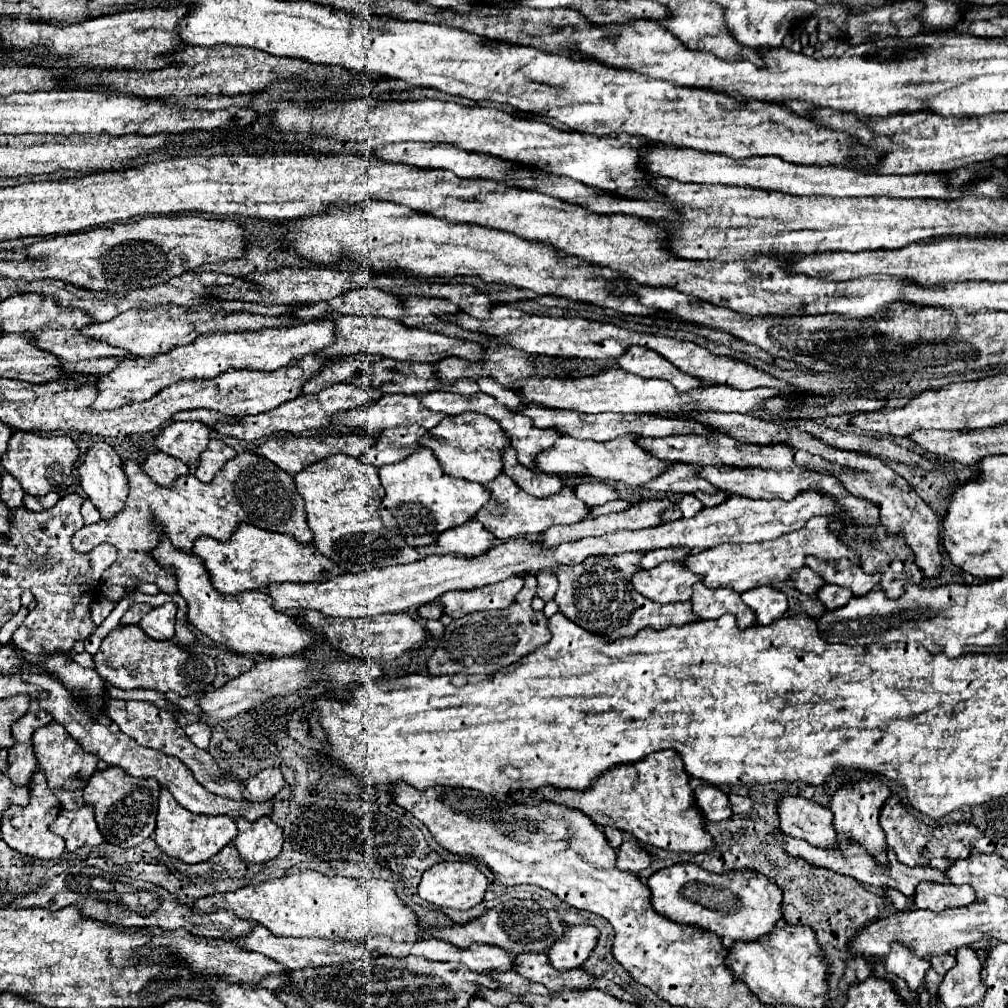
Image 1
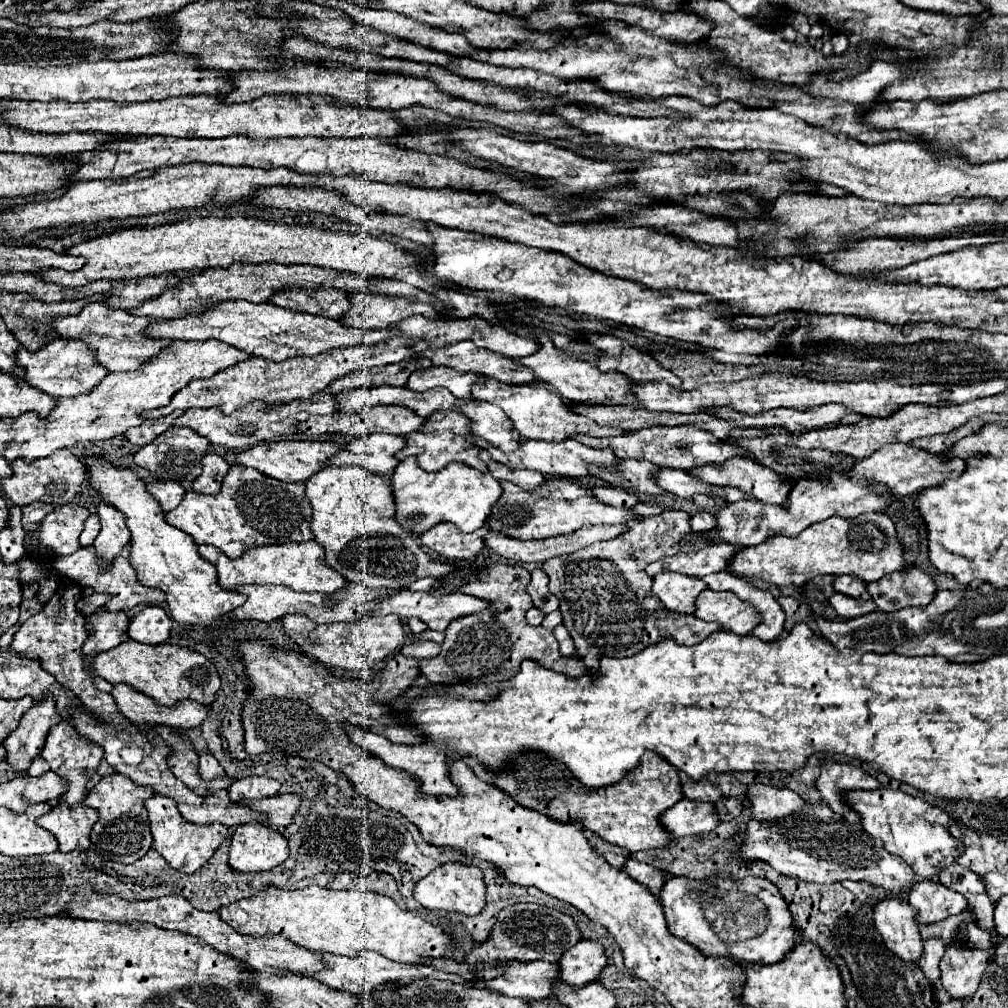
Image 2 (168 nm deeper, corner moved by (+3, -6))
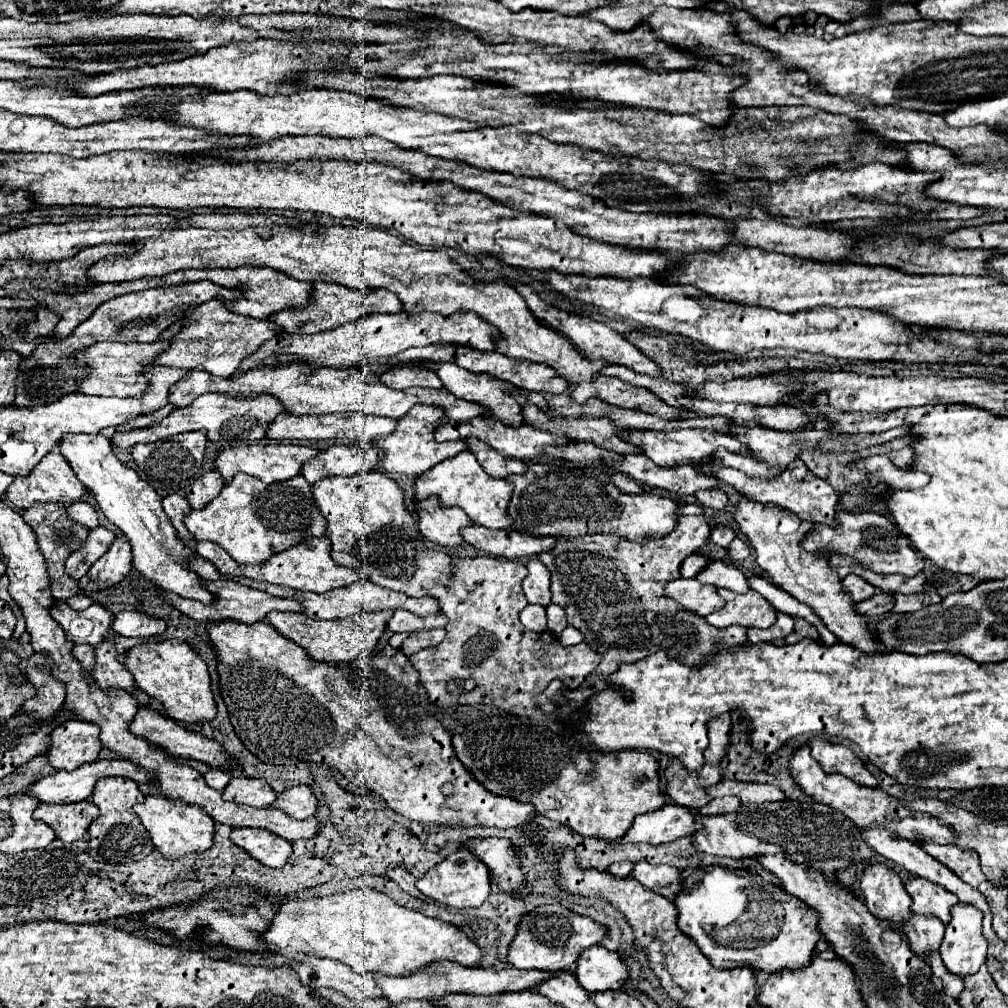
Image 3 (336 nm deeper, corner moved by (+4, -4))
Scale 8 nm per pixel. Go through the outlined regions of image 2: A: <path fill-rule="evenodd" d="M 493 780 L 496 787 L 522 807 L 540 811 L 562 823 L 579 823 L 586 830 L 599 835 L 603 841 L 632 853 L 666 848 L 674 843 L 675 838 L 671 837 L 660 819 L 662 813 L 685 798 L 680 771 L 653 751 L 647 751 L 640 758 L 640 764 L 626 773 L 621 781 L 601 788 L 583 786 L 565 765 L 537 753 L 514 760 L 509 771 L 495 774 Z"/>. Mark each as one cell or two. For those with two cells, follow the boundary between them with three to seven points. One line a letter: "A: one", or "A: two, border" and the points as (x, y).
A: one

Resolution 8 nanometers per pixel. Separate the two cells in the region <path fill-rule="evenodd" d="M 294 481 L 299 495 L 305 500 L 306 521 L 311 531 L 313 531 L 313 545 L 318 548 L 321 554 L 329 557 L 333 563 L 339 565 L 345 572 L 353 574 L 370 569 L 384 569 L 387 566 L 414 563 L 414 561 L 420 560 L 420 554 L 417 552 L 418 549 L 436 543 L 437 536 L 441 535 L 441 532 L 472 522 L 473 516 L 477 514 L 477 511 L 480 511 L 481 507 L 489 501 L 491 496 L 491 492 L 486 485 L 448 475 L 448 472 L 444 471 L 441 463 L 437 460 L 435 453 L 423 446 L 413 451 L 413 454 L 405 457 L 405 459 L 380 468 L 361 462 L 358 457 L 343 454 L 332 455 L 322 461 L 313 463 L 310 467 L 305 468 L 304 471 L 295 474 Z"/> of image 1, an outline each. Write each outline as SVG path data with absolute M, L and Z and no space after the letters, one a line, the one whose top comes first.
M423 446L397 463L380 467L379 477L385 491L378 505L379 517L387 529L403 535L416 550L436 543L441 532L472 522L491 496L486 485L448 475L435 453Z
M337 454L313 463L304 471L295 474L294 481L299 495L305 500L306 521L313 531L313 545L345 572L356 574L365 570L384 569L387 566L409 564L420 560L416 547L407 544L403 535L387 529L379 517L378 505L385 497L379 468L361 462L358 457Z

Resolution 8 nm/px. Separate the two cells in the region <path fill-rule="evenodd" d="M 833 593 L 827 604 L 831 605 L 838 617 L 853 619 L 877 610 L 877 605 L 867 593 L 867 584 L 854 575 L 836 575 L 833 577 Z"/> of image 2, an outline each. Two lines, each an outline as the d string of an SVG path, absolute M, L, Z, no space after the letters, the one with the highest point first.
M847 574L836 575L833 578L833 589L835 592L859 600L871 600L867 593L867 584L861 581L861 578Z
M837 592L827 599L827 604L831 605L836 615L844 620L877 610L877 605L872 600L859 600Z

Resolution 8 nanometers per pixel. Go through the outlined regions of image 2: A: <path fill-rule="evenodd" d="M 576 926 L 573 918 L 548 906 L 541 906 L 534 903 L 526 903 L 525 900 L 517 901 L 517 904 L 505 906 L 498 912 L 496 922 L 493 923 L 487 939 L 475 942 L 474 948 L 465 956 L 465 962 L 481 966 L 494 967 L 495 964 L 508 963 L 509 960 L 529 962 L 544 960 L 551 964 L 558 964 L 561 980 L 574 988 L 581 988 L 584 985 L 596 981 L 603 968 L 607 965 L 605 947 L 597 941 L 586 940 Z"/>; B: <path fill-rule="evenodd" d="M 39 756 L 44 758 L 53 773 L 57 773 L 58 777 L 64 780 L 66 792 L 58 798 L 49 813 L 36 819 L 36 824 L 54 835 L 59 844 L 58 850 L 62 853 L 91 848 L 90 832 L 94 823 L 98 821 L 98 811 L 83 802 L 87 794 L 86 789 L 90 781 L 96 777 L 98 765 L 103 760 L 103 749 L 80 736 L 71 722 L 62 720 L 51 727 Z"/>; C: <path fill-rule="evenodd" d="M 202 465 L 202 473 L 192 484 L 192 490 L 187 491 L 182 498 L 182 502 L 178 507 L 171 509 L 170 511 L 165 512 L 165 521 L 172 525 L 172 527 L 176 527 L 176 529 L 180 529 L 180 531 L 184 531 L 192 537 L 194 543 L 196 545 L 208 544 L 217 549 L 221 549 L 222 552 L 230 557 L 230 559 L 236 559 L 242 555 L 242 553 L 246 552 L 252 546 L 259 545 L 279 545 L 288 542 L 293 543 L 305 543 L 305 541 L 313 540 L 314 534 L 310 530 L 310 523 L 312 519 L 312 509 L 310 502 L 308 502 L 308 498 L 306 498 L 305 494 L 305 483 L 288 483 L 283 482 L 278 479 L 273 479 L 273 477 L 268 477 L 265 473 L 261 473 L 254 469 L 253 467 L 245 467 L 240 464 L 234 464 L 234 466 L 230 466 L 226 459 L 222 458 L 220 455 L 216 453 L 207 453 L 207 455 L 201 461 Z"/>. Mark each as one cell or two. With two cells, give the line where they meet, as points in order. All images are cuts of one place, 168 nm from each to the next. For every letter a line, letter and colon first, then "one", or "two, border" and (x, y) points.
A: two, border (582, 937), (561, 956), (557, 963)
B: two, border (82, 802), (72, 806), (55, 803)
C: two, border (231, 466), (223, 476), (217, 492), (207, 494), (192, 490)

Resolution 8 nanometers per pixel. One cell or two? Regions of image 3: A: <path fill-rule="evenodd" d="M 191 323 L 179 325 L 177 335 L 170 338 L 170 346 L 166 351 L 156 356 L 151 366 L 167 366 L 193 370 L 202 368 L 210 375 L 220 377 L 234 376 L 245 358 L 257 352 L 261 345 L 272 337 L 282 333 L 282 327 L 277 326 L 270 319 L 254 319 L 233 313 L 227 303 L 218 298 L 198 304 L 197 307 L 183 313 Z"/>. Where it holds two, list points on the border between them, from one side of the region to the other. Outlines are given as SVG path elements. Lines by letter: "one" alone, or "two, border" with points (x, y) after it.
A: one

